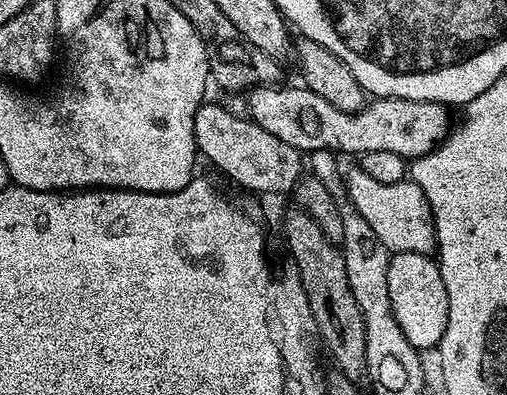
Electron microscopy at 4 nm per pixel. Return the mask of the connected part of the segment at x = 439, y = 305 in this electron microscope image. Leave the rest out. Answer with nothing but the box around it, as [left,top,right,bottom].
[387,252,447,350]

